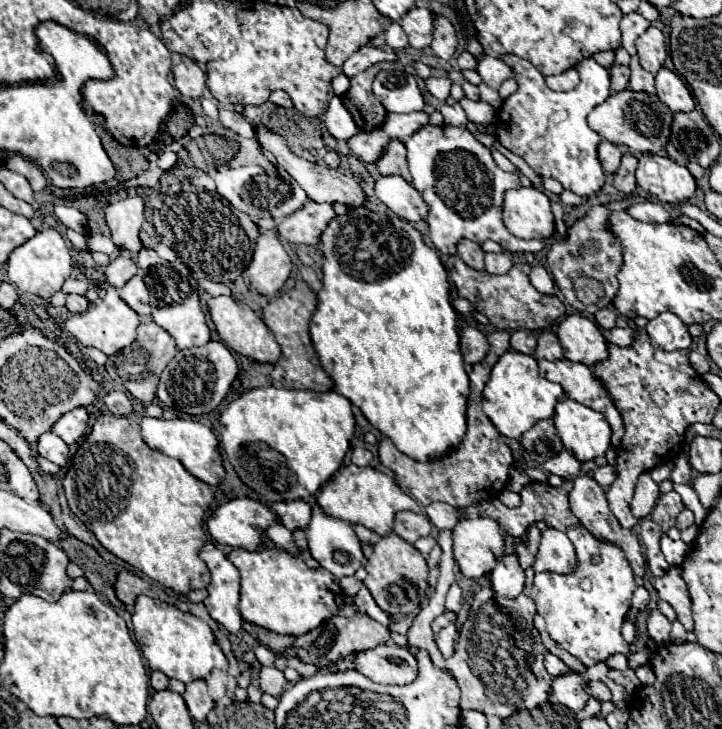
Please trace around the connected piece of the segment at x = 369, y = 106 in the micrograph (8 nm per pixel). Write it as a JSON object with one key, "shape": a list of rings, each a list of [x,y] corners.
{"shape":[[[380,62],[360,74],[356,74],[350,82],[350,90],[344,94],[342,102],[344,106],[348,108],[348,112],[352,114],[354,122],[358,124],[360,130],[374,130],[378,128],[384,118],[386,118],[386,110],[382,108],[382,104],[378,104],[378,100],[372,96],[370,88],[372,88],[372,80],[374,76],[380,72],[380,70],[406,70],[410,74],[414,74],[414,70],[410,66],[402,66],[402,64],[396,64],[396,62]]]}

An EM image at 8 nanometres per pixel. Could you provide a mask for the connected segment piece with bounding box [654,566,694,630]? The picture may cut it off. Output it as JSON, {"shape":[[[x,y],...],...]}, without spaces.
{"shape":[[[671,567],[664,576],[654,578],[654,588],[656,588],[658,596],[674,608],[674,612],[676,612],[678,620],[682,622],[682,626],[686,630],[692,630],[694,628],[692,610],[690,610],[692,604],[690,604],[686,582],[682,580],[681,568]]]}

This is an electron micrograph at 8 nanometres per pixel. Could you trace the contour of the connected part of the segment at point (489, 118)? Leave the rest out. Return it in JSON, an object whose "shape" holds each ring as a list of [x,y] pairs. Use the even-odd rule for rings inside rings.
{"shape":[[[462,98],[460,104],[466,110],[470,122],[476,122],[476,124],[496,122],[496,110],[490,104],[486,104],[486,102],[472,102],[468,98]]]}

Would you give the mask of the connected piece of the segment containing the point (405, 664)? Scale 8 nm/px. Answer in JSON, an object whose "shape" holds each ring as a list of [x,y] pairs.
{"shape":[[[378,644],[374,650],[356,654],[356,664],[362,674],[380,684],[410,684],[418,676],[418,662],[406,646]]]}

